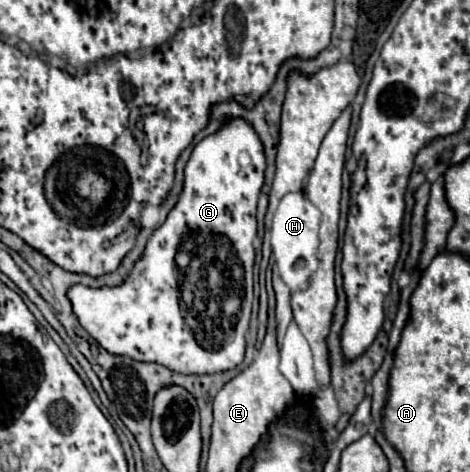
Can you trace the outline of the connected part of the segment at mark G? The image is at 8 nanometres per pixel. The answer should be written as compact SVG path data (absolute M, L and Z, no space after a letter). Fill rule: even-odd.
M227 118L215 134L209 134L193 148L191 158L185 166L183 190L179 194L177 204L169 212L167 220L151 234L141 258L133 264L133 270L123 280L123 284L103 286L103 288L89 288L83 284L73 284L67 290L67 298L71 302L73 314L77 316L79 324L105 350L111 350L113 354L127 354L141 362L159 362L175 372L183 372L183 374L219 372L219 370L229 370L229 368L235 368L237 364L241 364L243 354L245 354L245 335L249 329L254 299L253 269L256 257L254 241L257 238L255 210L257 210L257 198L259 198L259 192L263 186L263 174L265 174L265 148L263 148L259 134L255 134L253 126L249 122L245 122L243 118ZM179 238L181 240L199 238L201 246L207 246L211 242L211 258L213 258L213 266L217 268L217 276L219 276L219 280L215 284L217 298L221 294L227 294L227 286L229 286L229 290L239 290L239 298L243 298L243 284L245 285L245 297L243 306L239 310L239 318L237 318L231 334L227 334L227 338L223 338L225 344L219 350L201 348L197 344L197 340L193 338L190 327L183 322L183 312L179 310L179 284L175 278L175 246L179 246Z

